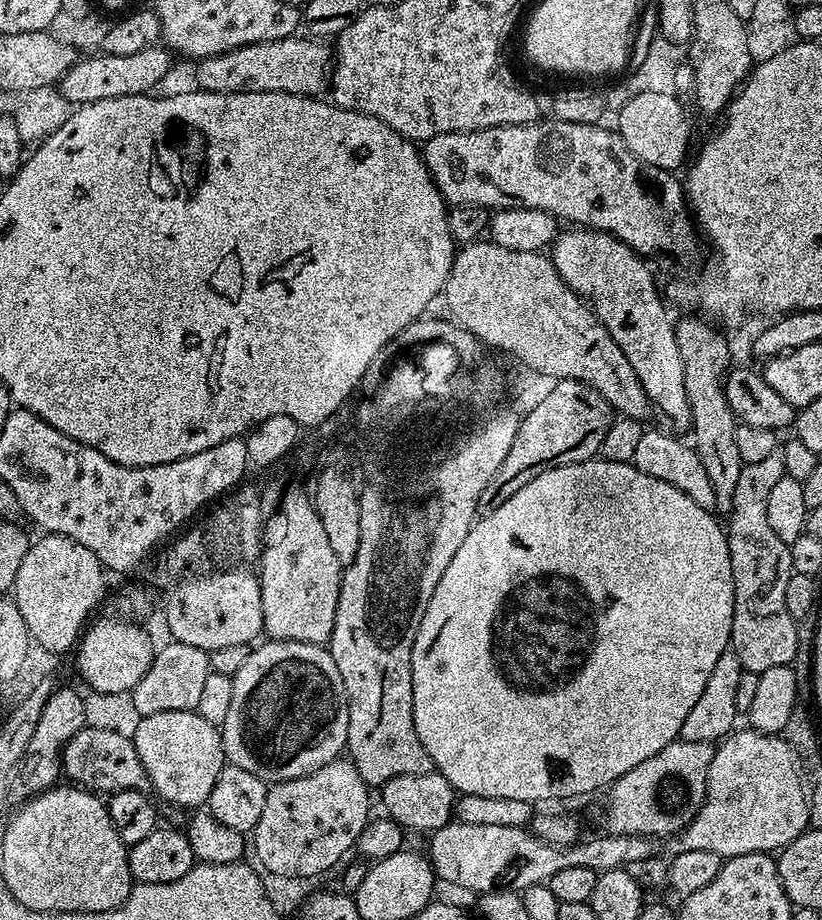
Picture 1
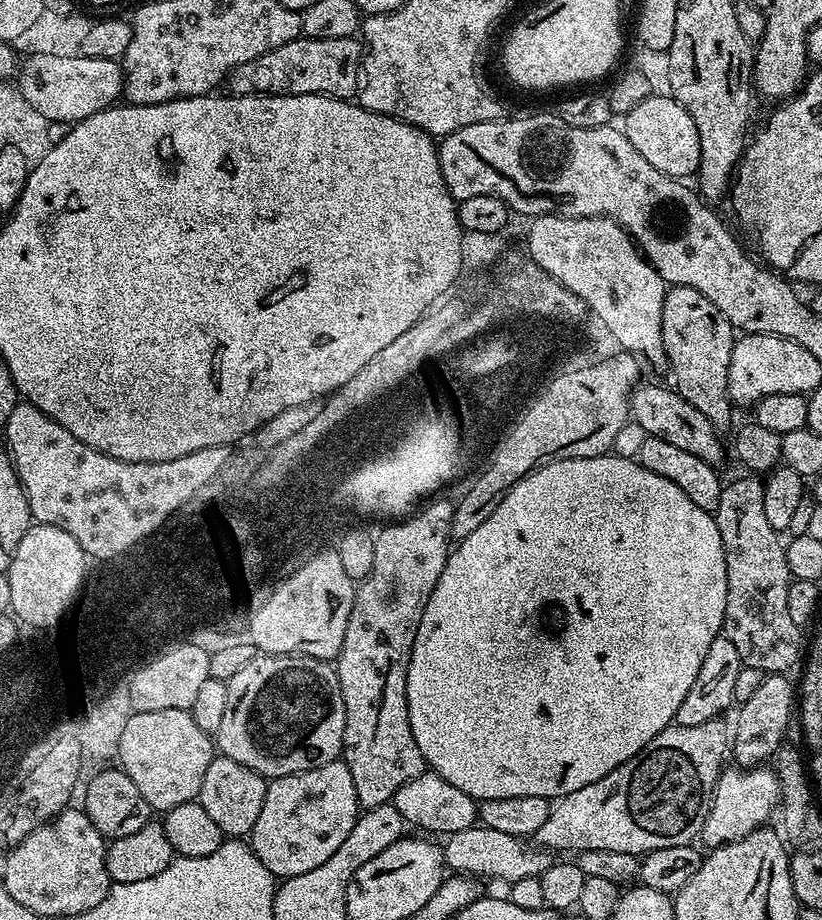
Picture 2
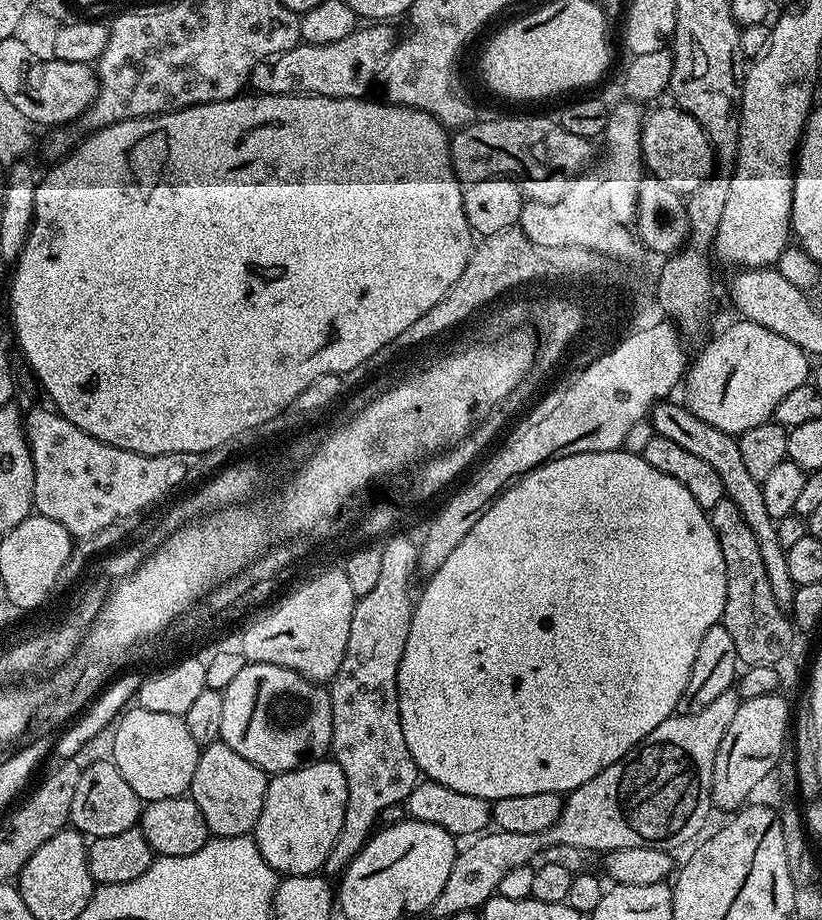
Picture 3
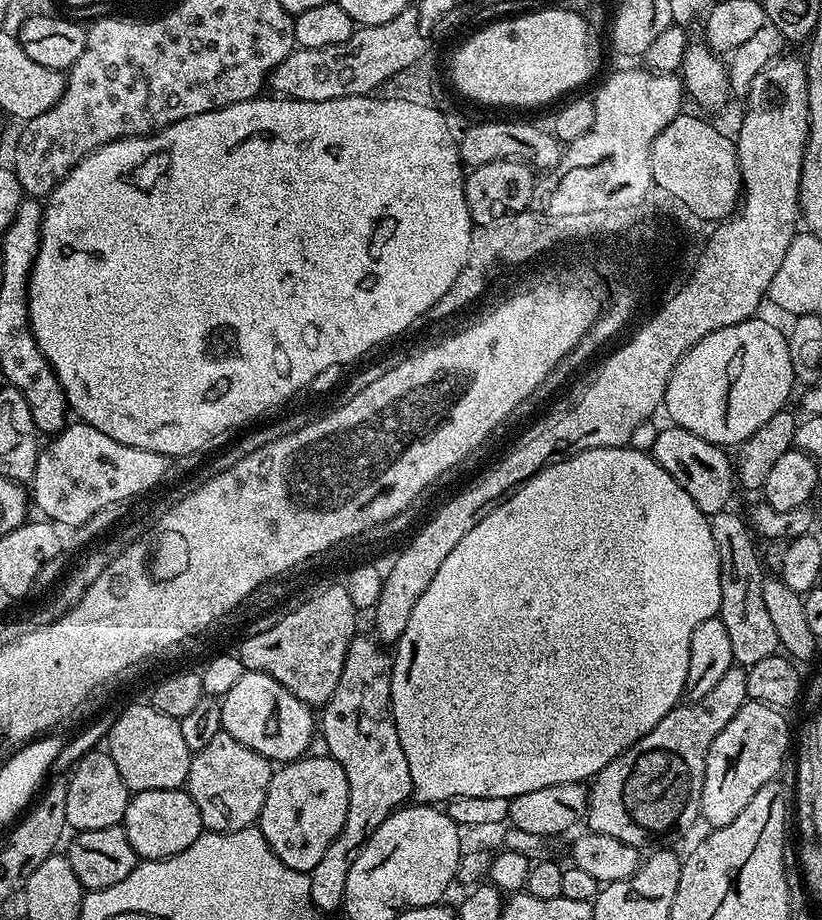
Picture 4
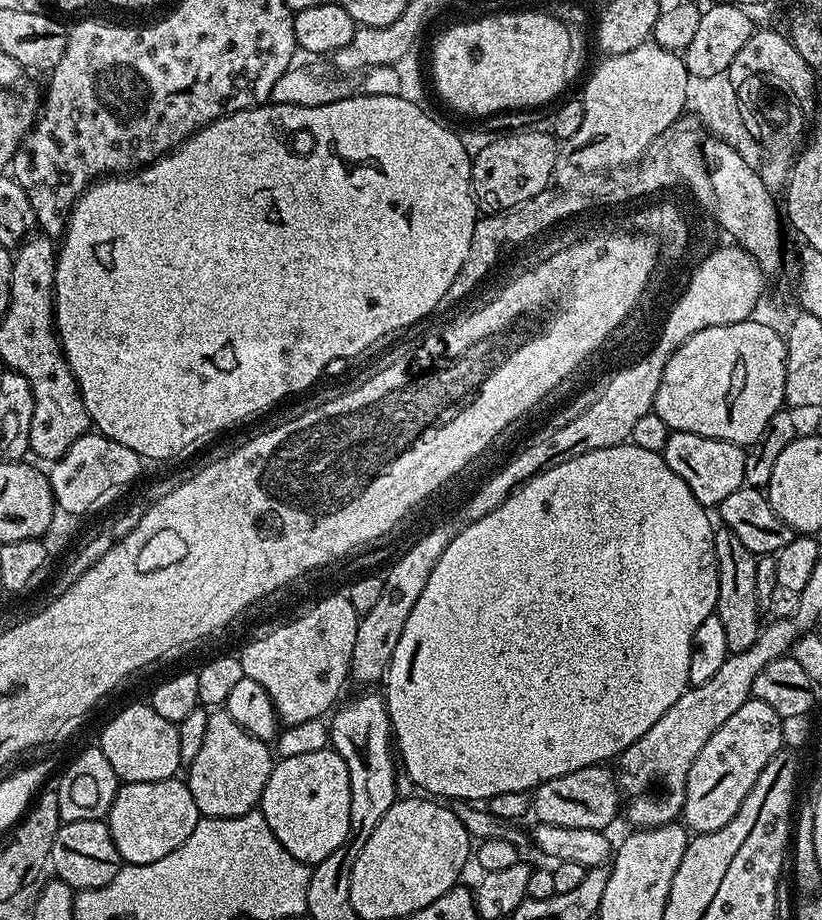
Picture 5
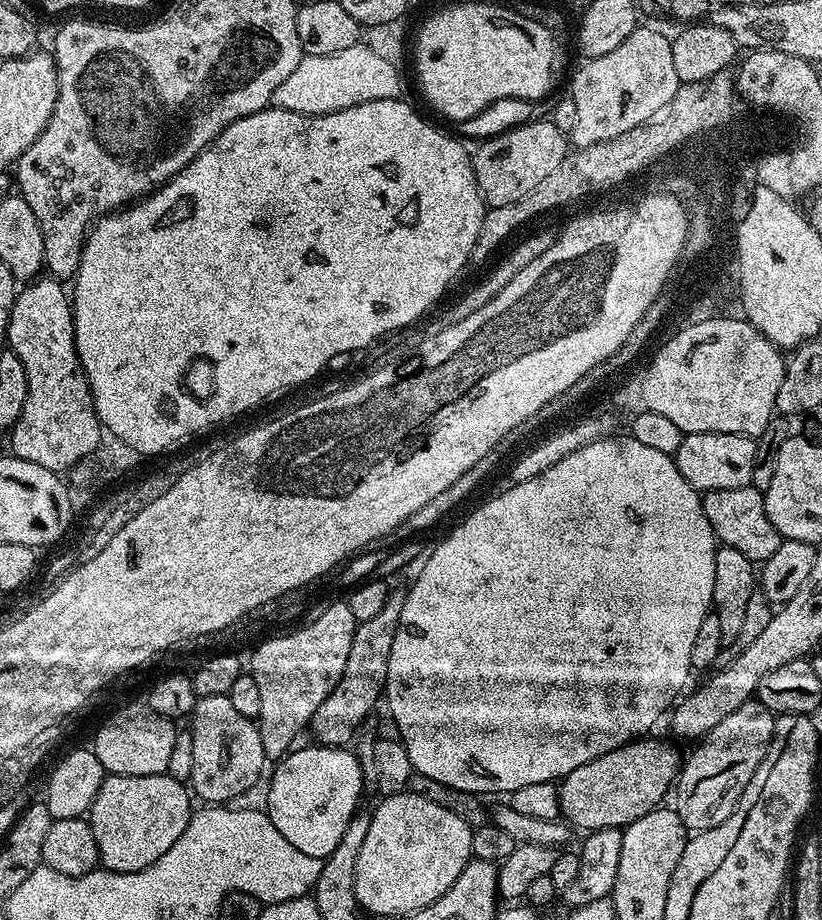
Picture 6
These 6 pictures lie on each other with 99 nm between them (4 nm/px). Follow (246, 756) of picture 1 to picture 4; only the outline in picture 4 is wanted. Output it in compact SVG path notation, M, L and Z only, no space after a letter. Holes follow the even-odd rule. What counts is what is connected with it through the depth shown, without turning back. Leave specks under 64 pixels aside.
M245 671L242 678L238 678L238 683L220 700L222 710L222 729L230 734L230 738L238 738L242 746L250 746L258 754L262 754L267 760L273 762L287 762L289 760L299 760L301 756L309 751L312 744L312 732L314 736L314 712L306 702L302 702L282 682L270 678L270 674L265 672Z

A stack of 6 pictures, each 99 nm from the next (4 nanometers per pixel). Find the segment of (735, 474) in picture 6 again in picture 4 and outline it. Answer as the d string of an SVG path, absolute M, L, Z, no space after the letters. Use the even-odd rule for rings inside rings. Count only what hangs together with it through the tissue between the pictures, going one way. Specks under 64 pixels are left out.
M675 426L661 427L654 438L654 446L650 453L652 459L694 498L694 506L702 510L702 514L711 518L714 514L725 511L732 500L734 489L734 464L723 447L706 442L706 438L698 438L698 434L690 434L690 430Z

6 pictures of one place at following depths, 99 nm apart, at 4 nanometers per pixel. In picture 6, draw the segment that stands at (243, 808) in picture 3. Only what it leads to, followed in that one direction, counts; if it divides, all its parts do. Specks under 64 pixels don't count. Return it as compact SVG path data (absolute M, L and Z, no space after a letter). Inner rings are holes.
M227 695L199 697L196 707L192 709L190 723L192 723L190 731L194 742L194 770L190 788L197 797L200 795L204 799L201 801L212 806L220 806L225 802L235 801L232 800L235 796L250 791L259 782L260 775L264 772L264 764L266 765L260 729L255 719L238 714L238 710L234 710L234 702L230 702Z

